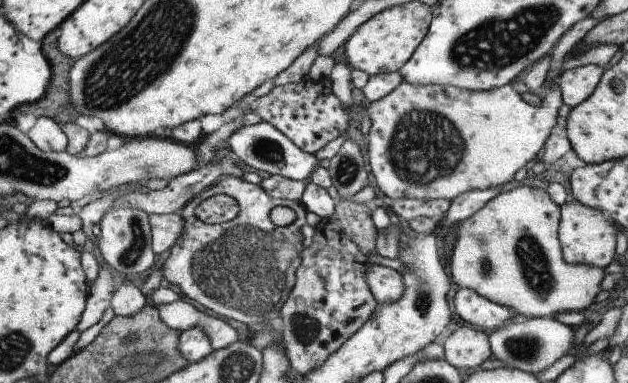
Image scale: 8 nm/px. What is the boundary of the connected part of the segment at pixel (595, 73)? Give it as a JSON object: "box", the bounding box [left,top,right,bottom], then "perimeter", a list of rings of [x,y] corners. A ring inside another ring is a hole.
{"box":[555,65,602,108],"perimeter":[[[583,65],[560,72],[555,80],[562,103],[573,108],[583,102],[593,92],[602,74],[602,67],[597,65]]]}

